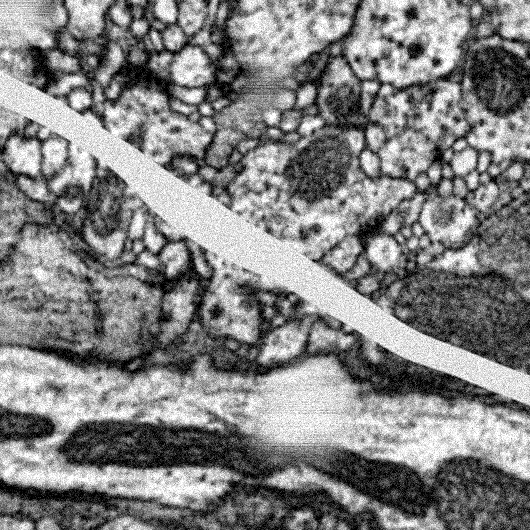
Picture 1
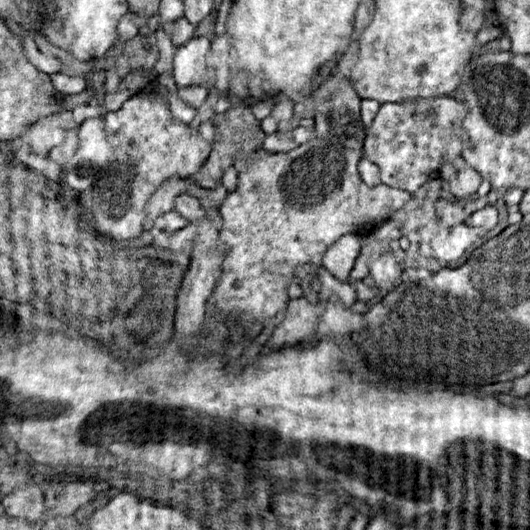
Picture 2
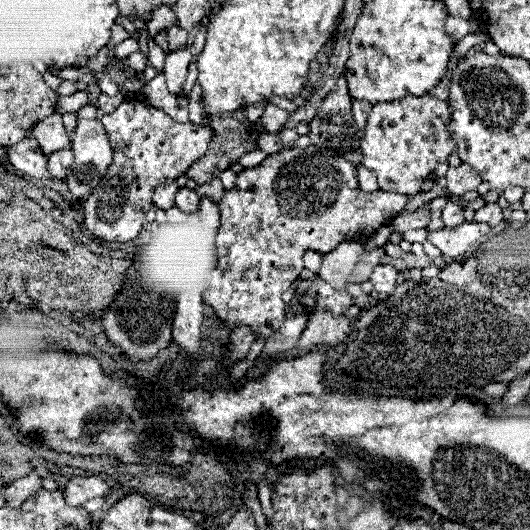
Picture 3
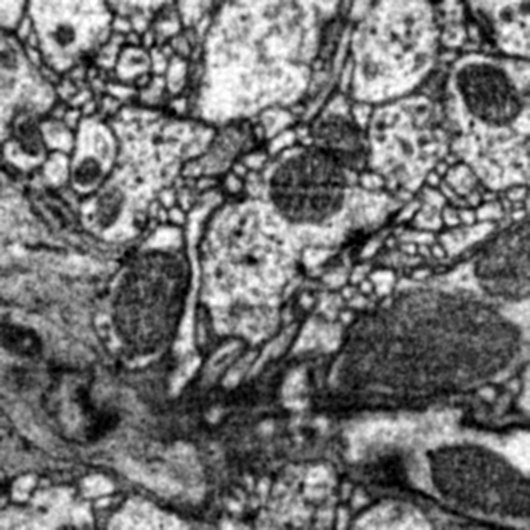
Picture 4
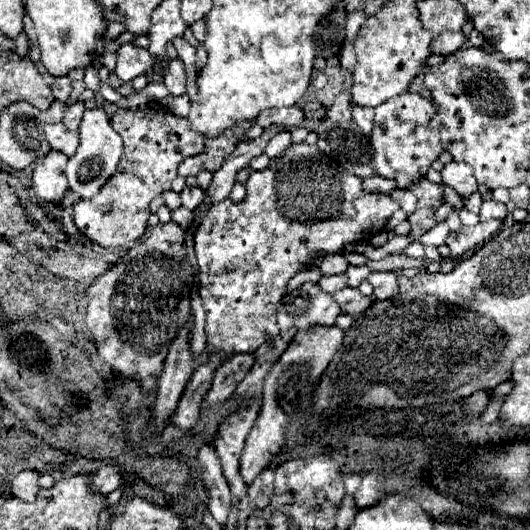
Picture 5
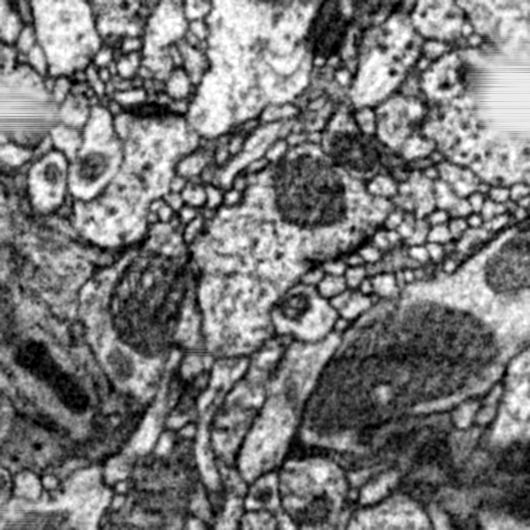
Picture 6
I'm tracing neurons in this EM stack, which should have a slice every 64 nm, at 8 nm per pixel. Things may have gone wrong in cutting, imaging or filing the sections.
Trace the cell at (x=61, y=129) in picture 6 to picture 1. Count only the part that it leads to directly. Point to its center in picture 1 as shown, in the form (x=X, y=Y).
(x=25, y=155)

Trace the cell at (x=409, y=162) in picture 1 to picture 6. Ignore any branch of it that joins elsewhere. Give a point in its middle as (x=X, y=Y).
(x=400, y=120)

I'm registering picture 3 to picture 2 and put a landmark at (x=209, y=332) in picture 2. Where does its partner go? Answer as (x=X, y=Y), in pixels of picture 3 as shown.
(x=209, y=334)

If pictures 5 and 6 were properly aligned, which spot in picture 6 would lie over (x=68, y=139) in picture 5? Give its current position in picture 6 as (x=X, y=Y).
(x=68, y=139)

